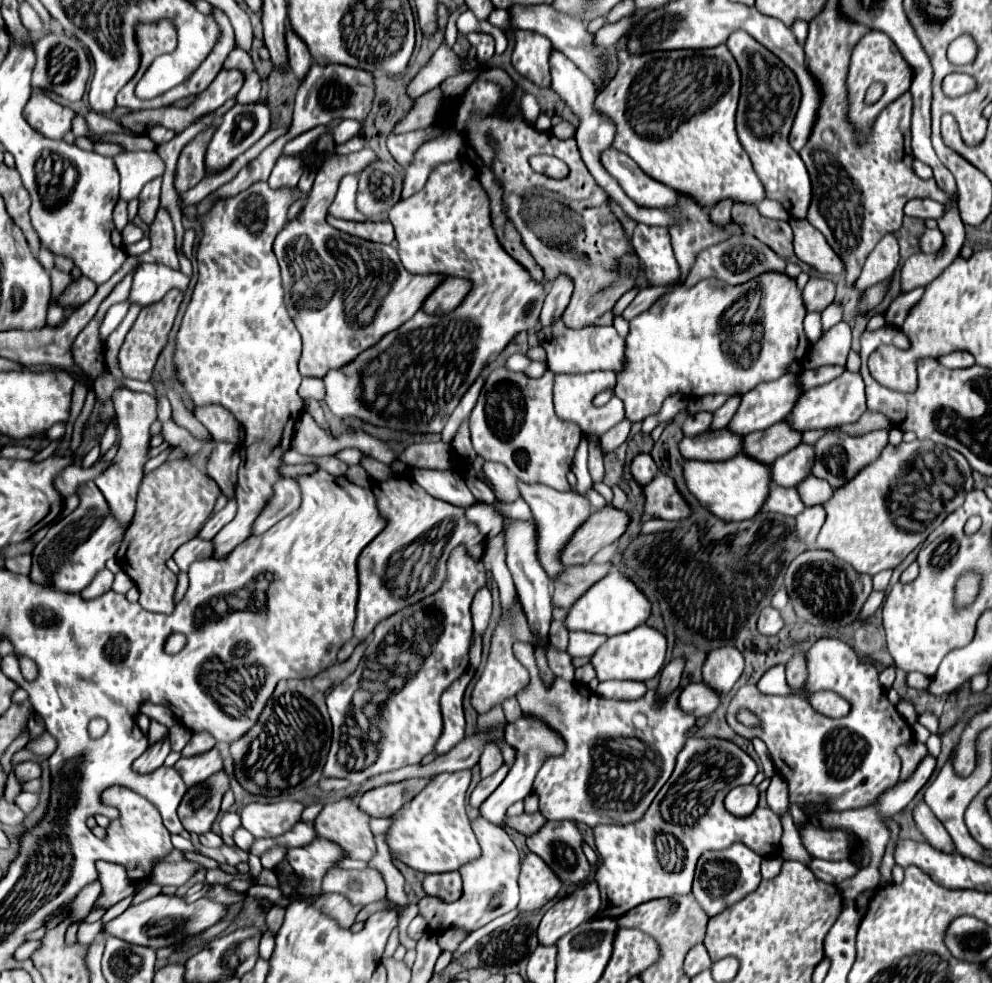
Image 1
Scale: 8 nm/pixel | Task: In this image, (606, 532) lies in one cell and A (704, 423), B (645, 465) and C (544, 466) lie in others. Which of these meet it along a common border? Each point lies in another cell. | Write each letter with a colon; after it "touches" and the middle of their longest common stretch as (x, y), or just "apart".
A: apart
B: apart
C: apart

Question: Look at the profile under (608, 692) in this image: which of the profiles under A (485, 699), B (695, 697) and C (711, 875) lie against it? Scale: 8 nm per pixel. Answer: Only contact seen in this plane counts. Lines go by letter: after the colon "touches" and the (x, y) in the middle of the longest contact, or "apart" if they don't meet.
A: apart
B: apart
C: apart

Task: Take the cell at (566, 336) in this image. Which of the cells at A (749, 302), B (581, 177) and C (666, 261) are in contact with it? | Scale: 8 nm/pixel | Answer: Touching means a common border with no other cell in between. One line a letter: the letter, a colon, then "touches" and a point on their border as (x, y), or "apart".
A: touches (624, 356)
B: touches (583, 326)
C: apart

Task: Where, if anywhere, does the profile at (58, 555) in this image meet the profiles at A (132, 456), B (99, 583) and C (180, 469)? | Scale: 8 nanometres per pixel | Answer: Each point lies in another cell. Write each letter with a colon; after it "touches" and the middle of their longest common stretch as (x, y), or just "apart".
A: touches (108, 506)
B: touches (91, 580)
C: touches (119, 544)

